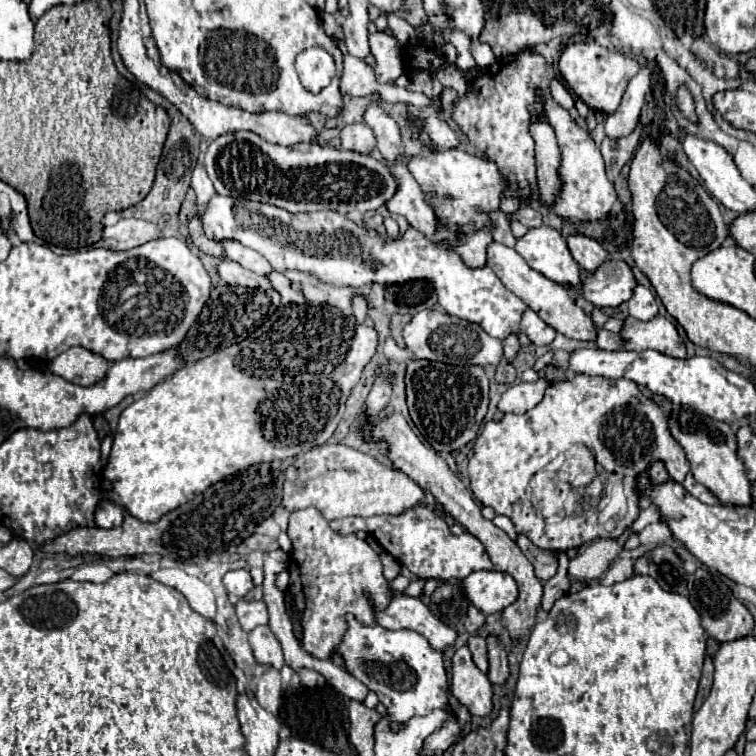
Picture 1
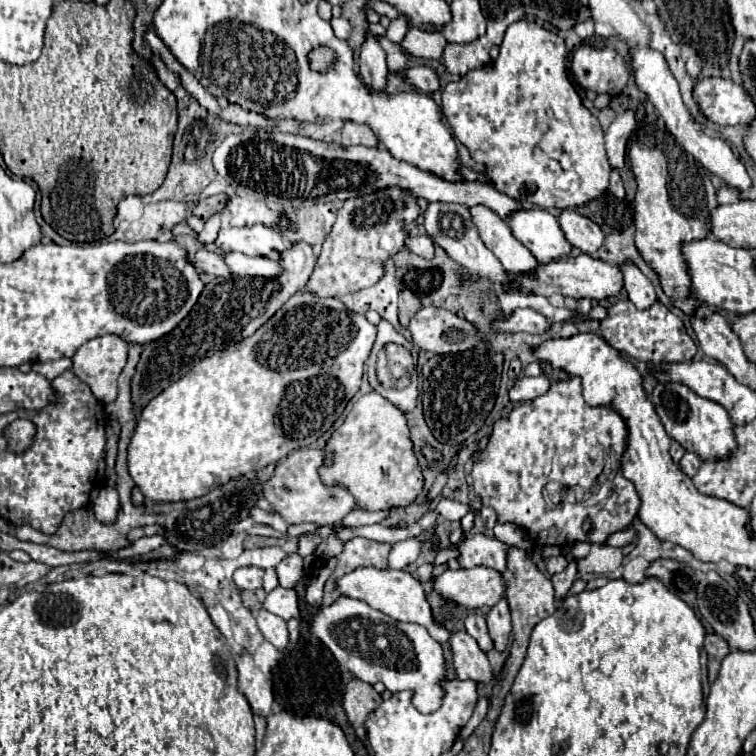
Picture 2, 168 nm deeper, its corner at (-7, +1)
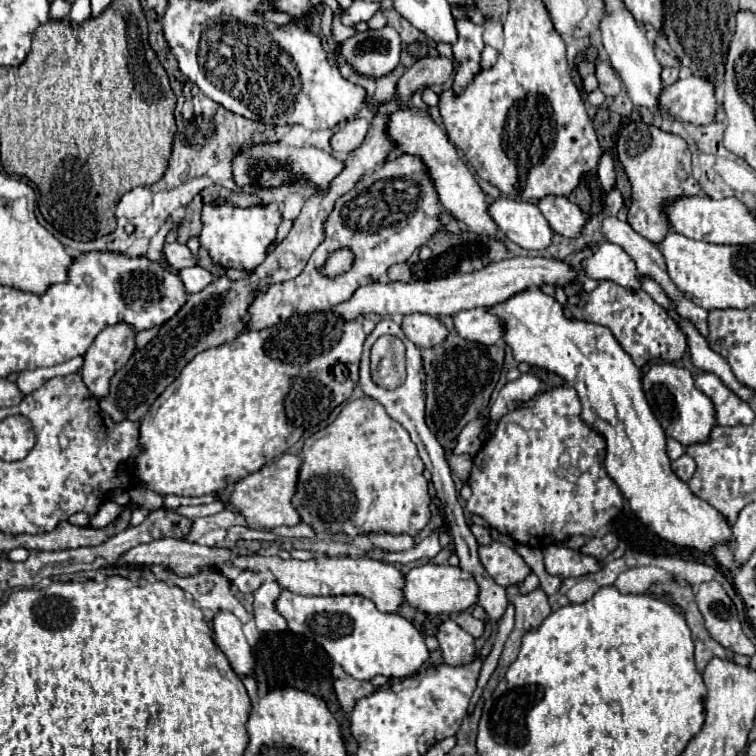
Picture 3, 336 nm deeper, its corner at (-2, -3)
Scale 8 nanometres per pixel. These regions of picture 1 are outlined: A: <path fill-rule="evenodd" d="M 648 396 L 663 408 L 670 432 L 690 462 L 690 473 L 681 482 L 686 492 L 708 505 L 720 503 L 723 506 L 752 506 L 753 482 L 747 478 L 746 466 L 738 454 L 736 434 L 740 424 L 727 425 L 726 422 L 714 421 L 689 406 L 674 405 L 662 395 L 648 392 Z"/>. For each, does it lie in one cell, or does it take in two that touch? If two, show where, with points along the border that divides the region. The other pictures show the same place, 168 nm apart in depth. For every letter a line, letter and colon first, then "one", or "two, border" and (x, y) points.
A: two, border (690, 473), (716, 498), (717, 502)

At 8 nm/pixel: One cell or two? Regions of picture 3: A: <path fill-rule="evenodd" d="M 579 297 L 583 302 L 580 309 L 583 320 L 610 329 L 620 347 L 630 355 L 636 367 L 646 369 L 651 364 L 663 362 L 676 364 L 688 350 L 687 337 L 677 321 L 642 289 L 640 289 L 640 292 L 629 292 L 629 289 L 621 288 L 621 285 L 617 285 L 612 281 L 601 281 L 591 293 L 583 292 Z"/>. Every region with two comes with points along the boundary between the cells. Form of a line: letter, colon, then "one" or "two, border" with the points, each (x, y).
A: one

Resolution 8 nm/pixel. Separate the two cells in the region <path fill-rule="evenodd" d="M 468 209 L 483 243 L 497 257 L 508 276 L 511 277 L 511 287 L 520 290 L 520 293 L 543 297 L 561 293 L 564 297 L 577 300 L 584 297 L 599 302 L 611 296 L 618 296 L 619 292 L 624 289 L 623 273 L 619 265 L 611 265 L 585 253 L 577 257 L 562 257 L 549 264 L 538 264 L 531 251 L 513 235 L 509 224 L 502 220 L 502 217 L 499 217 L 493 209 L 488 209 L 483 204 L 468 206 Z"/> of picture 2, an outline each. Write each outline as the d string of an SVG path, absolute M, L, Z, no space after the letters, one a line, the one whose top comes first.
M483 204L468 206L468 209L483 243L501 262L508 276L529 273L538 267L538 261L531 251L516 239L509 224L493 209Z
M585 253L577 257L562 257L549 264L538 264L534 271L512 276L510 285L524 294L549 297L561 293L564 297L577 300L584 297L596 300L596 302L611 296L618 296L619 292L624 289L623 273L619 265L611 265Z

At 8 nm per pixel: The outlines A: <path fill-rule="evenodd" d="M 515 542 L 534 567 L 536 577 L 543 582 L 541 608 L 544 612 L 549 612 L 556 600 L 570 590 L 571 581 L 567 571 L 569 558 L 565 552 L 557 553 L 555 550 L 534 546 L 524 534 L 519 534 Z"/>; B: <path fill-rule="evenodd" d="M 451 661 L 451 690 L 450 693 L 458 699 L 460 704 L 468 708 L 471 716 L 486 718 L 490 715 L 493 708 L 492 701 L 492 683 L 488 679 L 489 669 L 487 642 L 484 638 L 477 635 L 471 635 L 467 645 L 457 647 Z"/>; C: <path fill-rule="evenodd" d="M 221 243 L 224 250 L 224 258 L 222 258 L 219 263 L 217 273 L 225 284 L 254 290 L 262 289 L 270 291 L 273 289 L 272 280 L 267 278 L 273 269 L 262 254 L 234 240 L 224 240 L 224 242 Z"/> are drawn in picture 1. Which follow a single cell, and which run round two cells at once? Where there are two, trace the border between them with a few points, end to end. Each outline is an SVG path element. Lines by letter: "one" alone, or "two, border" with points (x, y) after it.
A: two, border (558, 553), (558, 565), (555, 574), (543, 582)
B: two, border (467, 645), (473, 663), (486, 674)
C: two, border (224, 258), (229, 258), (251, 271), (267, 276)

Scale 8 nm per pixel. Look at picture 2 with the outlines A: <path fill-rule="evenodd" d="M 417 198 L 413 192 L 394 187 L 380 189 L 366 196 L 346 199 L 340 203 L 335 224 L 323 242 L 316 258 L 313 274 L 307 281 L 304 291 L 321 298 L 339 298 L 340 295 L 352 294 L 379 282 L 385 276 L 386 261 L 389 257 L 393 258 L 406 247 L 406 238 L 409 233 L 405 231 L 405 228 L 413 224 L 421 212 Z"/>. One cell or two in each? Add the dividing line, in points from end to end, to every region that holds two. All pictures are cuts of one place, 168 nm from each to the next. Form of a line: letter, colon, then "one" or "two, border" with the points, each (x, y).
A: one

